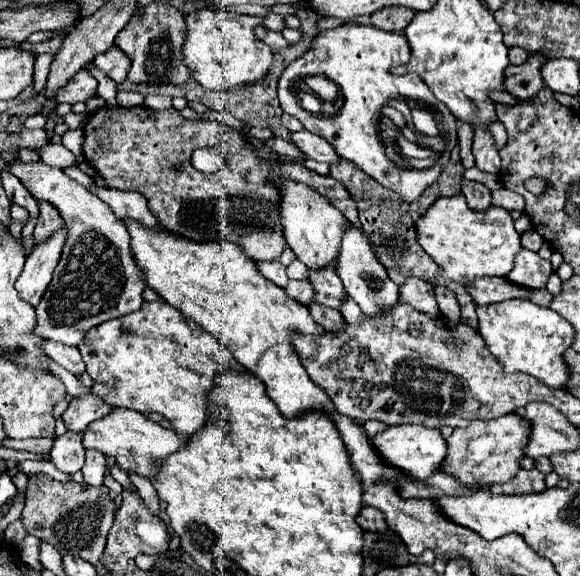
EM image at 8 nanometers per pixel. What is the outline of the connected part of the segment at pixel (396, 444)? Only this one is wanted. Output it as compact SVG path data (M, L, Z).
M421 425L387 427L383 433L373 437L373 445L389 465L405 471L409 477L419 481L425 481L427 477L435 475L441 469L441 461L445 461L445 453L447 453L447 441L443 439L441 431L425 429Z

